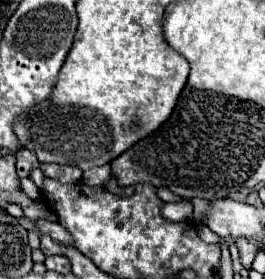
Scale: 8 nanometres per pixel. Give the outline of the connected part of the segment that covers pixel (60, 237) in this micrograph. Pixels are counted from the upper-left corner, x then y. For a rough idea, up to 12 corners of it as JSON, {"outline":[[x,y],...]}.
{"outline":[[45,219],[35,221],[43,235],[71,245],[71,237],[59,223],[49,223]]}

